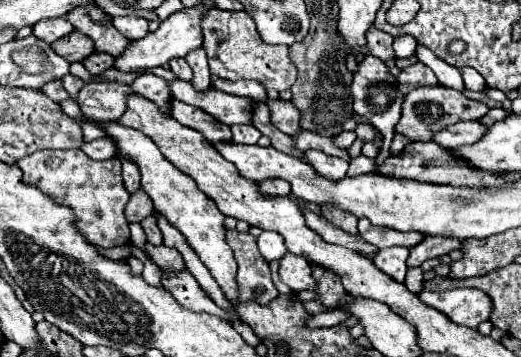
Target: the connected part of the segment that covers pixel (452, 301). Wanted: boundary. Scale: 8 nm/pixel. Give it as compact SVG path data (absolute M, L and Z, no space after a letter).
M460 287L460 289L452 289L452 291L442 291L442 293L424 289L420 293L420 299L426 305L448 315L454 323L474 327L474 329L482 321L488 321L490 313L494 309L490 297L474 287Z

